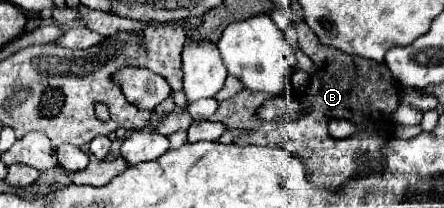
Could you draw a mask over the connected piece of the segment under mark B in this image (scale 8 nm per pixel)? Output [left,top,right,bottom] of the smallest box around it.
[210,22,400,188]

